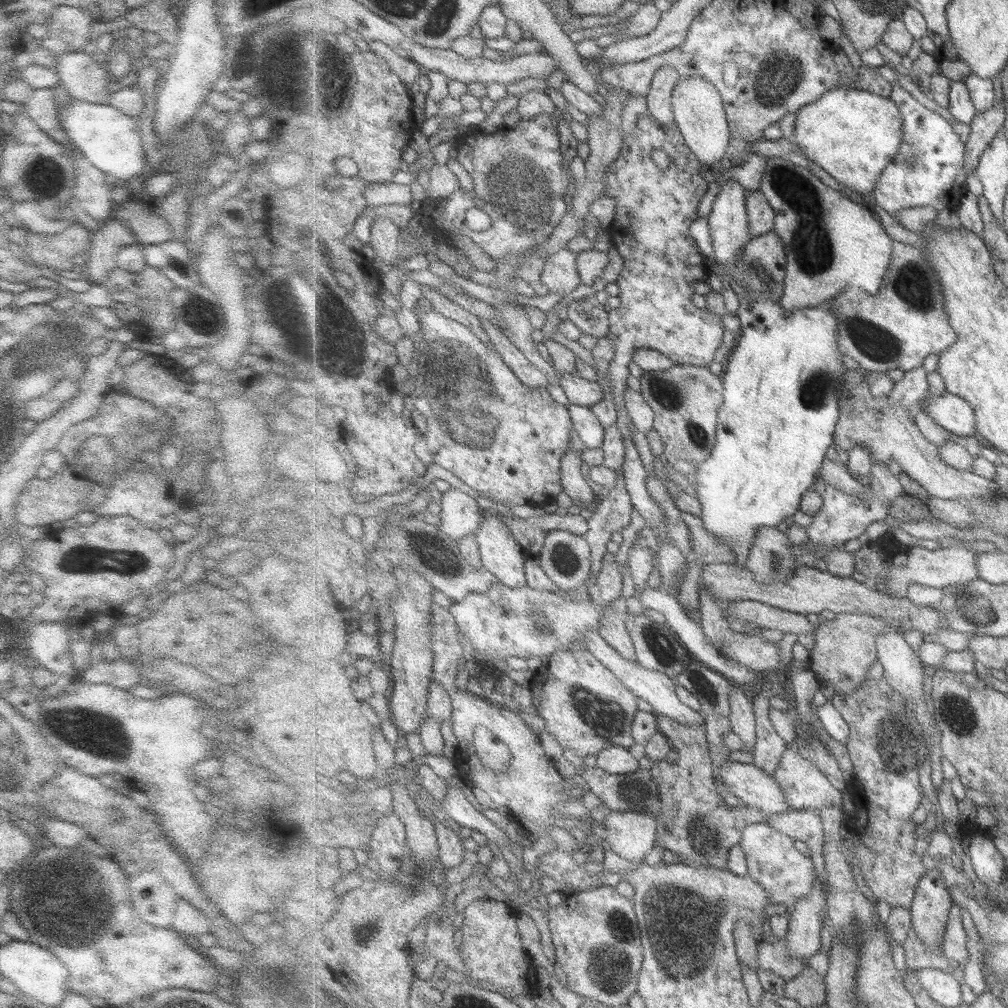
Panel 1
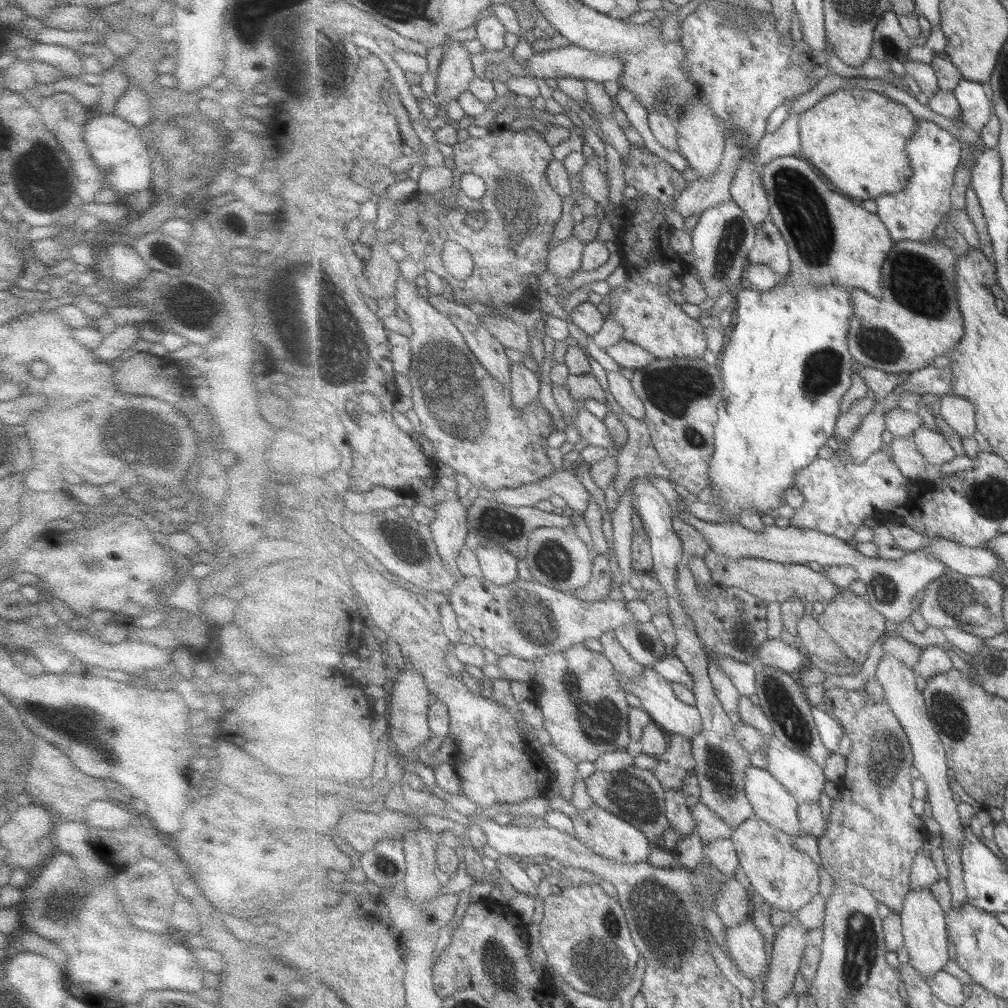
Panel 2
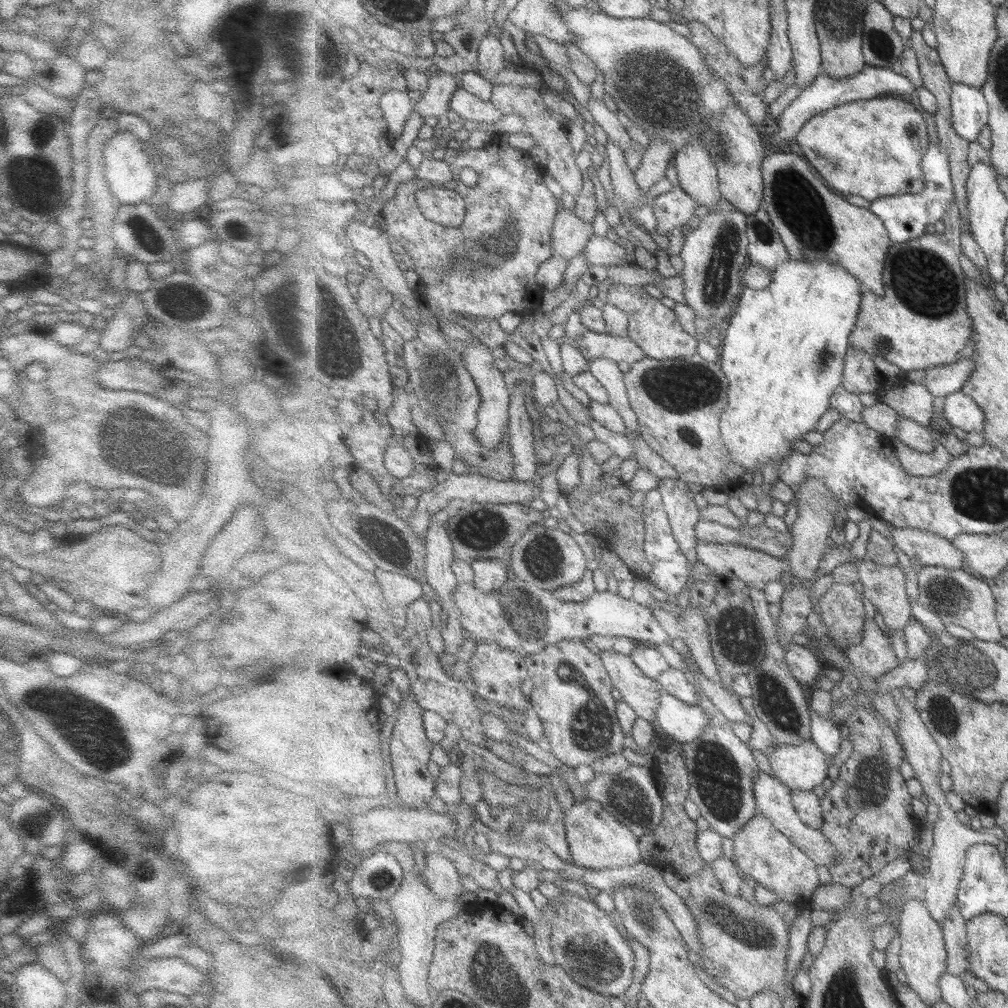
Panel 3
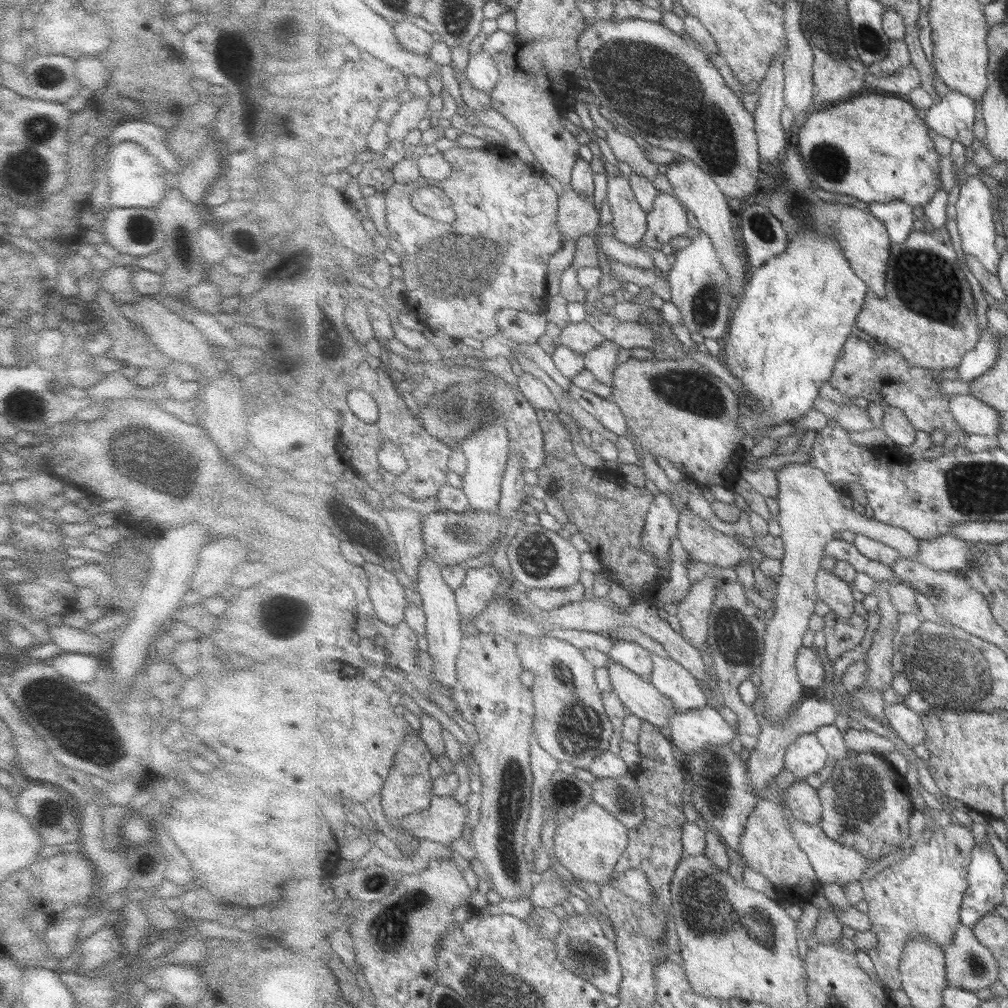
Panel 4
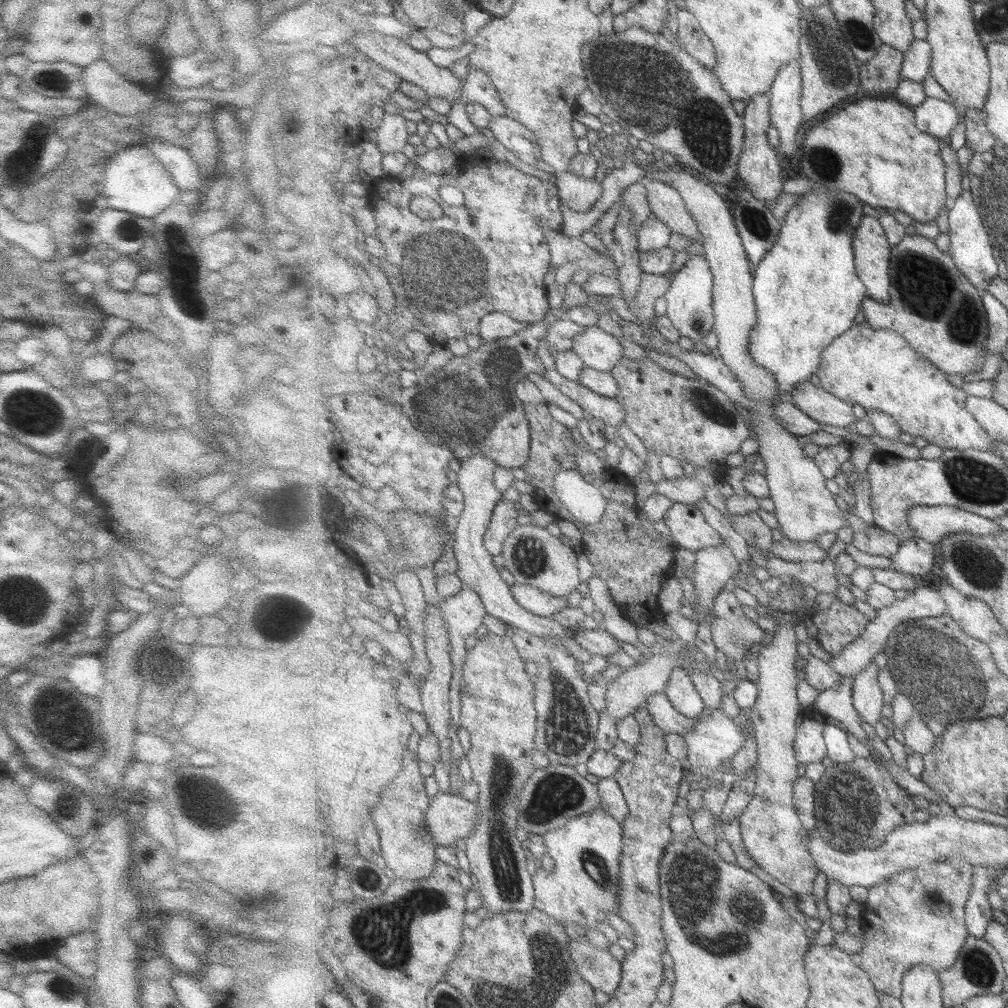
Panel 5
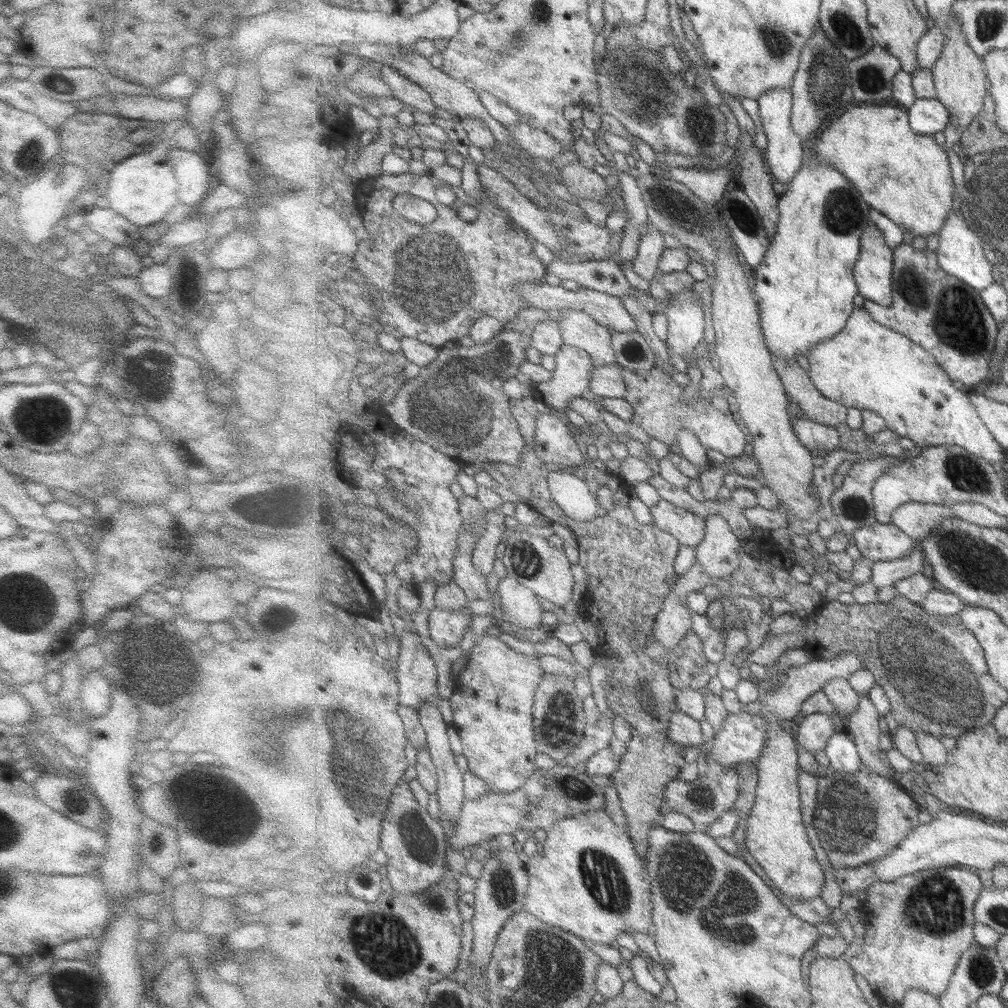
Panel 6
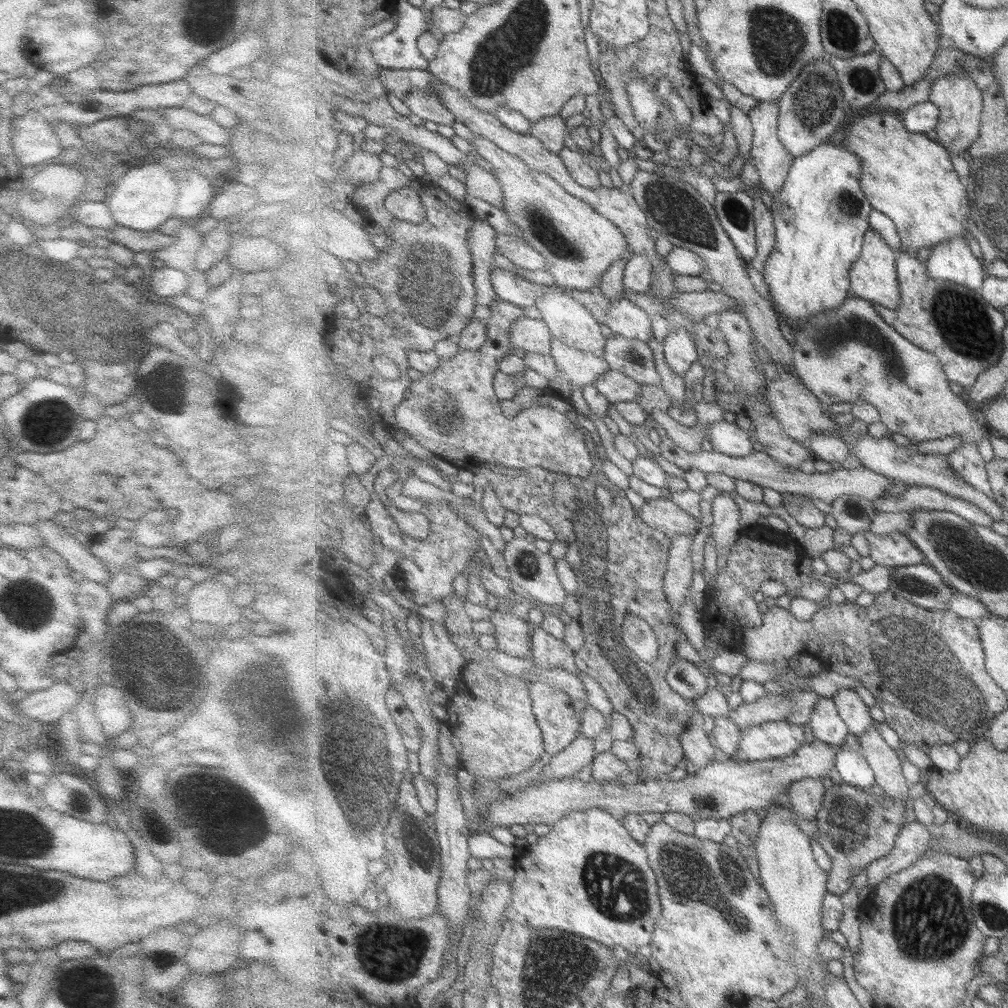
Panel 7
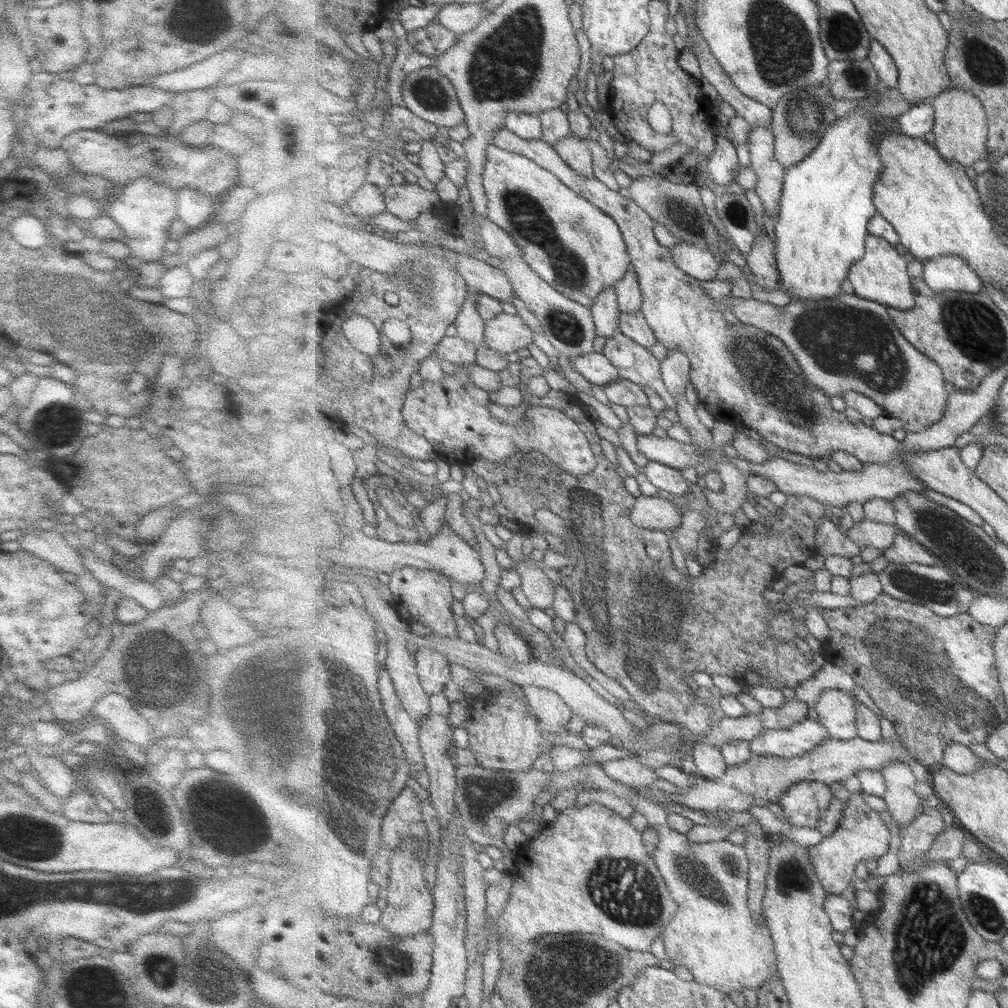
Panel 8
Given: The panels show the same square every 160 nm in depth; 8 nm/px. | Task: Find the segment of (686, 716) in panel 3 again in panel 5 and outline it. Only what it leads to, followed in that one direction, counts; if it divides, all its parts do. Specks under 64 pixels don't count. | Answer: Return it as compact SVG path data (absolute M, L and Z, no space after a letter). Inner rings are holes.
M720 708L710 711L710 714L696 721L691 732L681 735L687 745L685 763L688 768L704 766L708 769L721 769L723 760L731 760L743 748L747 735L744 722L727 716Z

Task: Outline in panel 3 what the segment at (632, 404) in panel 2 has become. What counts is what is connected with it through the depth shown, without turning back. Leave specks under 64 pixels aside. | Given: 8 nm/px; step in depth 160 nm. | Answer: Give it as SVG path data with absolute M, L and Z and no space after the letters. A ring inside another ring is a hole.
M599 358L591 361L590 371L607 389L610 399L609 405L613 406L617 410L617 413L624 419L627 436L634 441L635 436L640 433L640 424L635 410L631 408L624 373L621 372L618 362Z

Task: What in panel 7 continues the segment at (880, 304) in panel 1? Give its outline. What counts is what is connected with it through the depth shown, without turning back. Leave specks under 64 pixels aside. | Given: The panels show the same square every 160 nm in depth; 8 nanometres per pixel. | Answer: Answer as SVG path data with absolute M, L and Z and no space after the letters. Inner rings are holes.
M904 249L898 253L898 279L902 304L896 309L875 304L879 314L904 337L935 353L942 360L950 381L961 387L972 387L979 375L994 367L1002 358L1006 316L987 301L980 291L953 281L935 280L928 273L926 262L909 256Z

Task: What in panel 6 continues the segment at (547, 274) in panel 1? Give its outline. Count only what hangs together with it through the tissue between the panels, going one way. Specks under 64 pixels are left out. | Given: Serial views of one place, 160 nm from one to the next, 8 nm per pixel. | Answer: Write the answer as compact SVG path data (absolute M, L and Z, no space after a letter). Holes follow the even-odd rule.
M578 161L561 166L562 184L572 195L573 201L578 198L589 201L599 201L607 195L607 184L605 177L587 168L585 164Z

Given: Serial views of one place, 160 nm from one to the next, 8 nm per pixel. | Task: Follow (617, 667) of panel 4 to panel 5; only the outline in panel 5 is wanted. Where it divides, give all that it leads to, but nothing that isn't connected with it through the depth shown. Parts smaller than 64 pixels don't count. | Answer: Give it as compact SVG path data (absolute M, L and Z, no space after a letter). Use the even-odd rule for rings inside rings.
M664 693L649 696L646 707L649 708L651 716L654 717L655 724L665 734L682 735L694 729L696 721L681 714Z

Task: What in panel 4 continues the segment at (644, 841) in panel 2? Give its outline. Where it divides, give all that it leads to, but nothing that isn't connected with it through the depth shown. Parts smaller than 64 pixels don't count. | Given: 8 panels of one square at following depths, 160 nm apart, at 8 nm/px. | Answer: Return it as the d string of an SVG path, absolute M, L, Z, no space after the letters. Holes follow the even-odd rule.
M593 801L579 809L571 818L558 823L553 835L554 854L579 881L597 884L600 888L610 884L616 864L630 843L630 829L622 821Z

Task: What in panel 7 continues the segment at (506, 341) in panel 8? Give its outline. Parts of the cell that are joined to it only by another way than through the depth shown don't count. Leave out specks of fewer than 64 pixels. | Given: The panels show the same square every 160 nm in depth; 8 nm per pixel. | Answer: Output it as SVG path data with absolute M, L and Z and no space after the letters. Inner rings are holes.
M524 316L514 322L510 338L514 348L522 348L527 354L552 354L554 336L543 319L533 319Z

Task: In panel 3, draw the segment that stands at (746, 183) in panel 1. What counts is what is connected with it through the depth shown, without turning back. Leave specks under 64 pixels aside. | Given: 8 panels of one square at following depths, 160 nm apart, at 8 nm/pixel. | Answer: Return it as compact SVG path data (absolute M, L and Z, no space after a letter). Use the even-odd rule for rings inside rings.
M867 66L863 72L851 76L849 79L836 79L820 75L813 84L804 89L799 98L792 102L785 112L778 118L773 126L764 131L766 148L771 153L779 153L791 140L795 140L803 125L817 114L831 110L842 104L856 100L871 100L879 97L908 97L913 90L917 90L912 81L902 75L896 74L892 69Z

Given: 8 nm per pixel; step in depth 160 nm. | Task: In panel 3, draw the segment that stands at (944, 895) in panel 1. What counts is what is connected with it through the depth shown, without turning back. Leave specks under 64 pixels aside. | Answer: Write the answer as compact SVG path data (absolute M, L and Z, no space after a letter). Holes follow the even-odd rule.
M910 900L903 906L898 932L902 948L900 966L909 985L927 1004L942 998L941 978L946 975L948 952L943 928L921 900Z

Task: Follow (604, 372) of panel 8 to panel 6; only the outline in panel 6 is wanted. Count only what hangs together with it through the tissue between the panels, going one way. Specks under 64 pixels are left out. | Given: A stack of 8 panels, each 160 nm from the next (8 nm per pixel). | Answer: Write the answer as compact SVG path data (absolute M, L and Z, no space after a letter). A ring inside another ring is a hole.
M564 344L556 355L556 367L549 382L537 383L544 402L557 411L571 409L571 400L590 391L595 364L584 350Z

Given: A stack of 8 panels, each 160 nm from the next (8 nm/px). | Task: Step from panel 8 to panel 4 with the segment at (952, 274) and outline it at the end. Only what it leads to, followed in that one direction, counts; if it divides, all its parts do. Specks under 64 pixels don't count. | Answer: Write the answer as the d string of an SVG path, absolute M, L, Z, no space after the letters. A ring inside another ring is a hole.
M977 174L967 177L961 184L960 195L955 205L955 220L964 255L976 256L985 265L985 268L993 274L997 274L1001 263L1001 254L997 252L997 246L995 246L995 238L999 233L996 226L997 212L994 210L995 198L996 196L987 186L981 174Z

